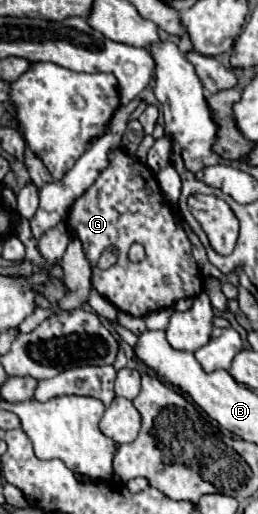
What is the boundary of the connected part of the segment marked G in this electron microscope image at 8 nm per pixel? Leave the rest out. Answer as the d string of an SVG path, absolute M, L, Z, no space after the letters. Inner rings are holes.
M124 149L110 153L110 165L74 203L68 213L68 223L72 233L82 239L92 263L98 263L108 247L116 247L118 261L106 271L94 269L92 277L94 289L116 309L144 317L150 311L172 307L182 297L202 293L202 273L190 253L188 235L182 225L178 225L170 203L164 199L156 175ZM132 243L144 245L146 261L130 263L128 249Z

